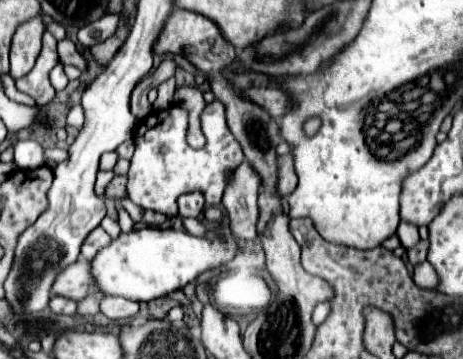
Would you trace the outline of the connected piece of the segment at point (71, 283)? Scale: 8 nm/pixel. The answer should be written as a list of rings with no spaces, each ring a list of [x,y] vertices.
[[[77,260],[69,268],[65,268],[53,284],[53,294],[83,300],[91,290],[95,290],[95,278],[91,276],[91,264],[87,260]]]

